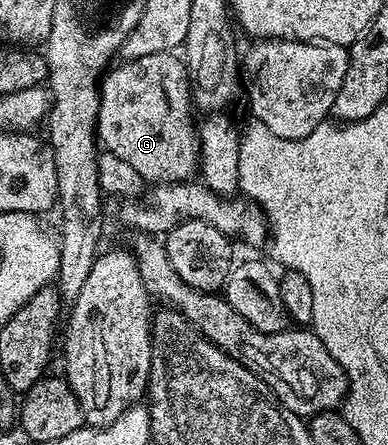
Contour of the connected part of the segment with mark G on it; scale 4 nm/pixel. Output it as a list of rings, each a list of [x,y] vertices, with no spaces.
[[[170,51],[125,60],[104,77],[99,87],[101,102],[97,138],[104,151],[115,154],[115,158],[123,158],[123,162],[128,162],[134,170],[139,170],[141,177],[153,186],[189,182],[198,175],[201,154],[198,125],[195,120],[193,122],[193,85],[189,79],[189,69],[180,55]]]

